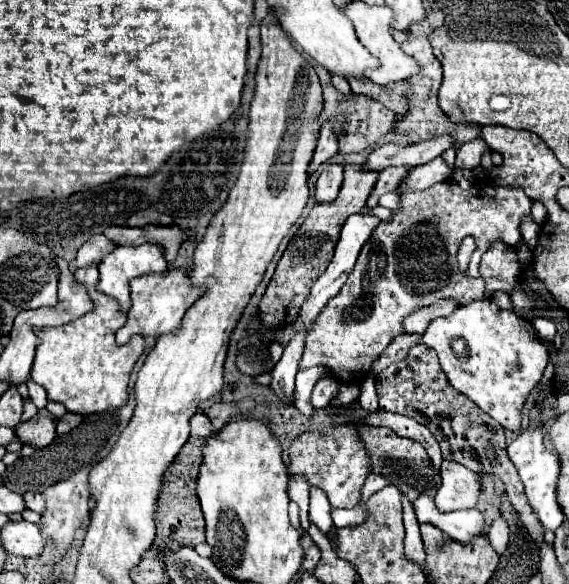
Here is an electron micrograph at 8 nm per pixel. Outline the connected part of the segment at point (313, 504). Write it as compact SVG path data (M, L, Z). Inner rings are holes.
M316 486L310 490L310 522L316 524L322 532L328 532L334 526L330 518L330 502Z

